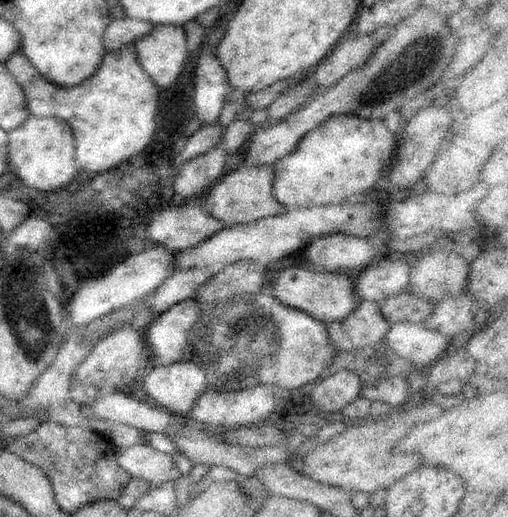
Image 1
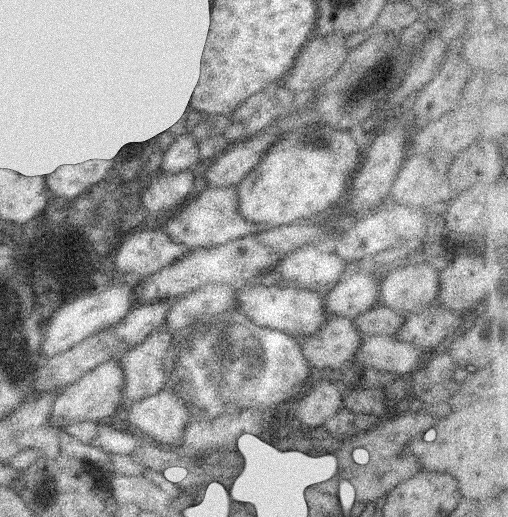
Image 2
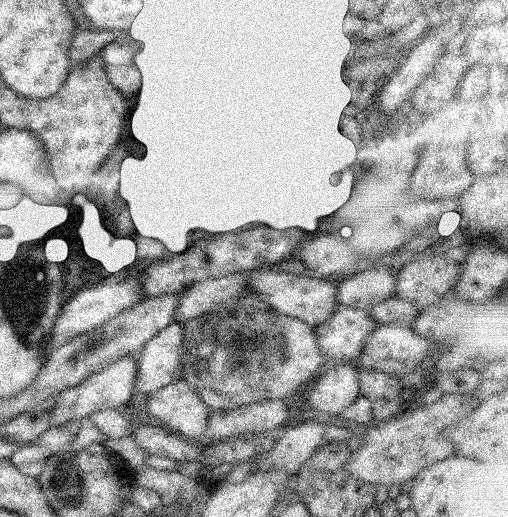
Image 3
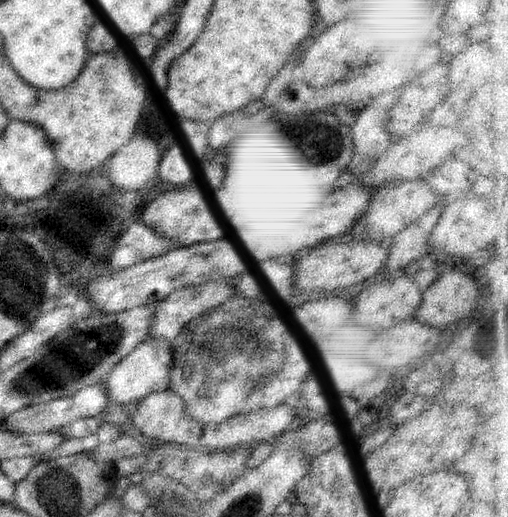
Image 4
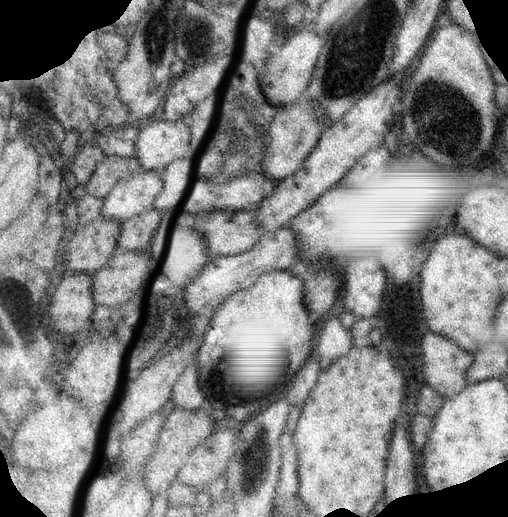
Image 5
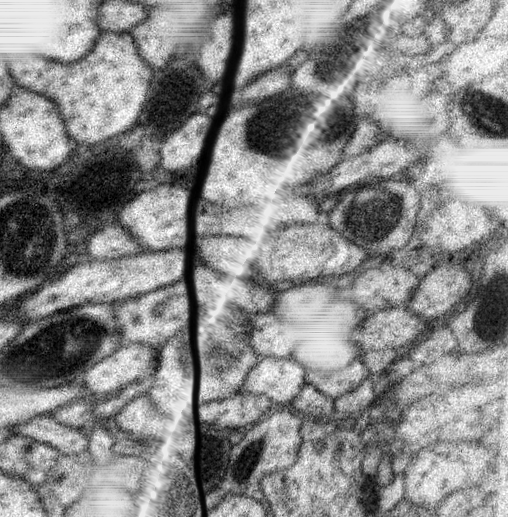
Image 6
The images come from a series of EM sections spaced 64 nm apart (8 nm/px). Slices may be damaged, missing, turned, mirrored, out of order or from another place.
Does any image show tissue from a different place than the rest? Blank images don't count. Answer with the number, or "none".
none

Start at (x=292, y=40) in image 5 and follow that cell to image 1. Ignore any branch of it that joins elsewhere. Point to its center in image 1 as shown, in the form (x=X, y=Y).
(x=168, y=337)

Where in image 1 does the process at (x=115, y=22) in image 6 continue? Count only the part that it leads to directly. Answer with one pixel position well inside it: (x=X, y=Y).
(x=123, y=32)

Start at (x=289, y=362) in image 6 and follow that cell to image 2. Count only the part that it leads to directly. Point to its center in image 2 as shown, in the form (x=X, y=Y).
(x=315, y=408)

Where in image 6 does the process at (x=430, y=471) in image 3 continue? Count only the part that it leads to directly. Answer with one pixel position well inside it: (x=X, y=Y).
(x=437, y=471)

